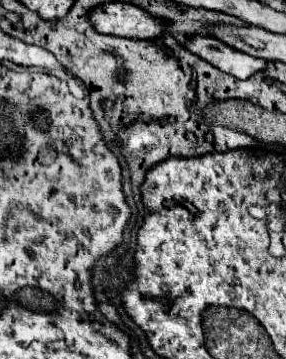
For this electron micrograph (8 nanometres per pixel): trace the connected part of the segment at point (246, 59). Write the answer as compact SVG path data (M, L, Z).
M197 33L197 35L185 37L183 45L191 53L195 53L197 57L205 59L213 67L217 67L223 73L229 73L229 75L233 75L237 79L251 77L253 73L261 71L265 67L265 63L267 63L263 59L255 59L251 55L237 53L235 49L229 49L225 43L209 37L209 35L199 35Z

